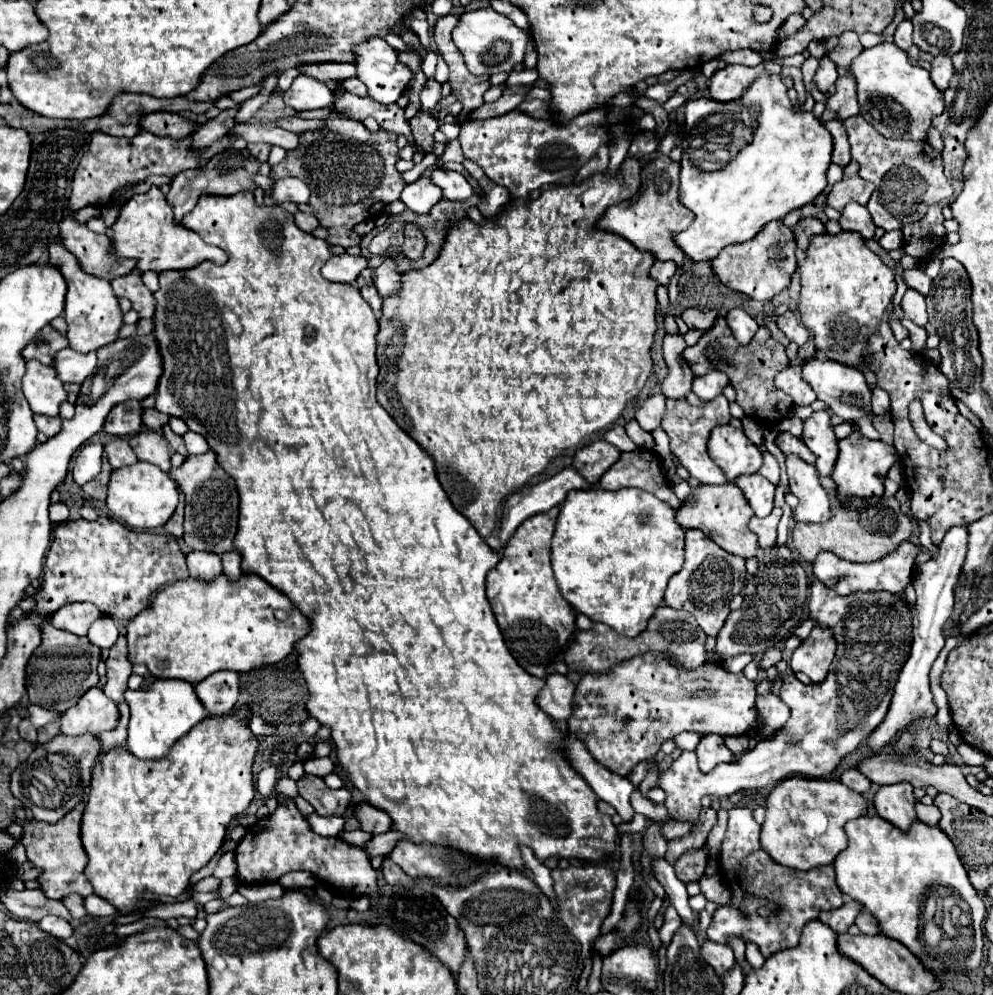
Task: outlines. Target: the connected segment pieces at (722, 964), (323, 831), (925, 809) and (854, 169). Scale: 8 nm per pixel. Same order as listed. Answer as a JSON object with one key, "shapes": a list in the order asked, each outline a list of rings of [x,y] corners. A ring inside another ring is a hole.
{"shapes":[[[[707,939],[701,945],[701,955],[715,969],[717,975],[725,975],[725,971],[729,971],[735,965],[733,949],[729,945],[723,945],[723,943],[713,943]]],[[[309,815],[307,817],[311,829],[323,837],[337,837],[343,827],[345,827],[345,819],[343,817],[337,817],[337,815],[331,815],[331,817],[323,817],[323,815]]],[[[917,801],[915,803],[915,813],[917,813],[917,819],[923,821],[923,823],[929,823],[929,825],[939,823],[939,809],[935,805],[923,805],[921,801]]],[[[851,161],[845,167],[843,181],[833,185],[833,189],[831,189],[829,197],[827,197],[827,205],[831,205],[837,211],[843,211],[843,207],[847,203],[851,203],[851,201],[867,205],[873,189],[875,189],[873,183],[867,183],[867,181],[861,179],[861,175],[859,175],[859,163]]]]}

